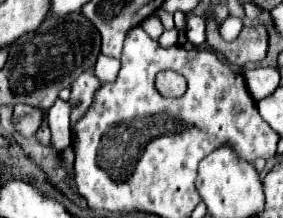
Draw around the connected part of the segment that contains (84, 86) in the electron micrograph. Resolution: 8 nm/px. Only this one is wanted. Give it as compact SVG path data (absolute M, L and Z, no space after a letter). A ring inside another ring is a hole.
M88 68L74 84L72 84L72 96L70 102L74 106L72 110L72 124L76 122L76 118L80 118L80 114L84 114L84 110L90 106L92 102L92 94L96 92L96 86L100 86L100 82L96 80L96 76L92 74L92 68Z

